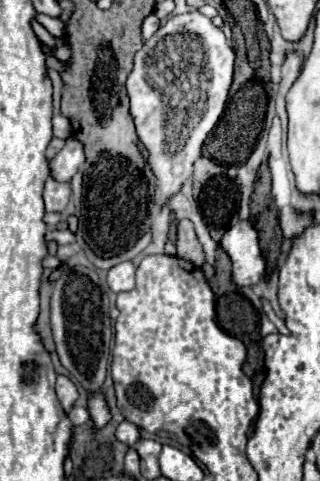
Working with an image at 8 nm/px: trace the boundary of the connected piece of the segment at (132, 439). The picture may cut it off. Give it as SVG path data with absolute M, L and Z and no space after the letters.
M122 421L118 425L118 429L116 429L116 439L126 443L126 445L130 445L130 447L134 447L136 441L140 439L140 429L130 421Z

